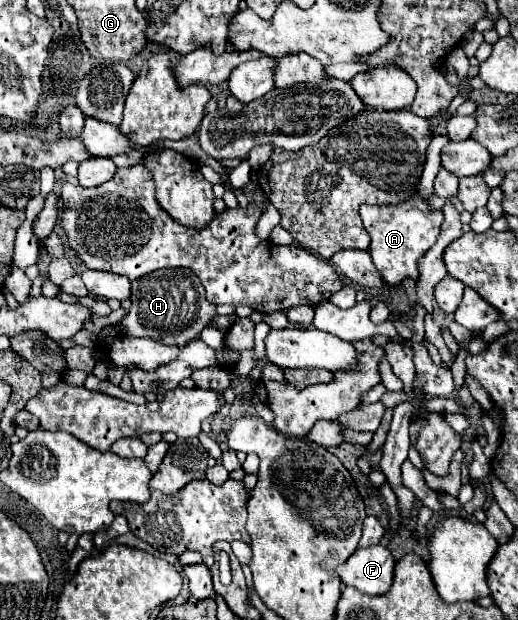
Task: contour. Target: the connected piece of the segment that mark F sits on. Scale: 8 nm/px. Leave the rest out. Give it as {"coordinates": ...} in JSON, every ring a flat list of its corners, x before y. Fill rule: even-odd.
{"coordinates":[[375,545,357,549,343,565,337,567,337,573,345,585,351,585,367,595,383,595,391,589,393,583,395,559,389,547]]}

